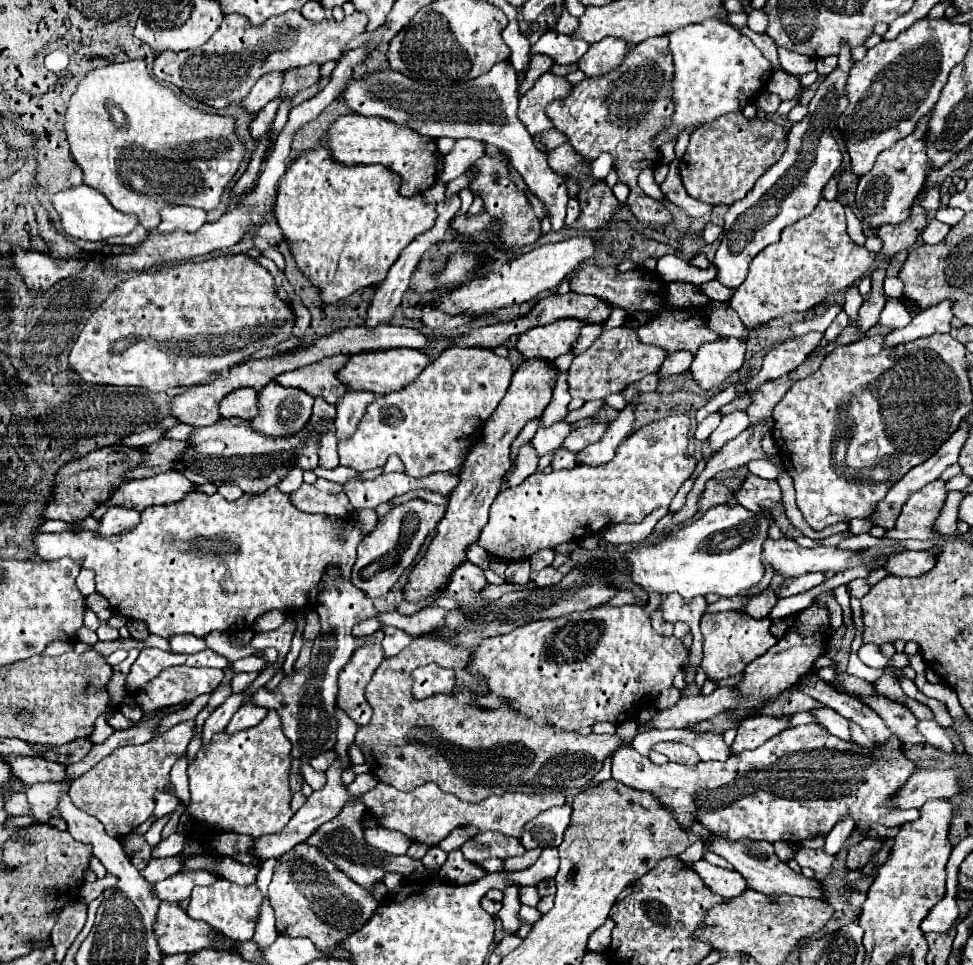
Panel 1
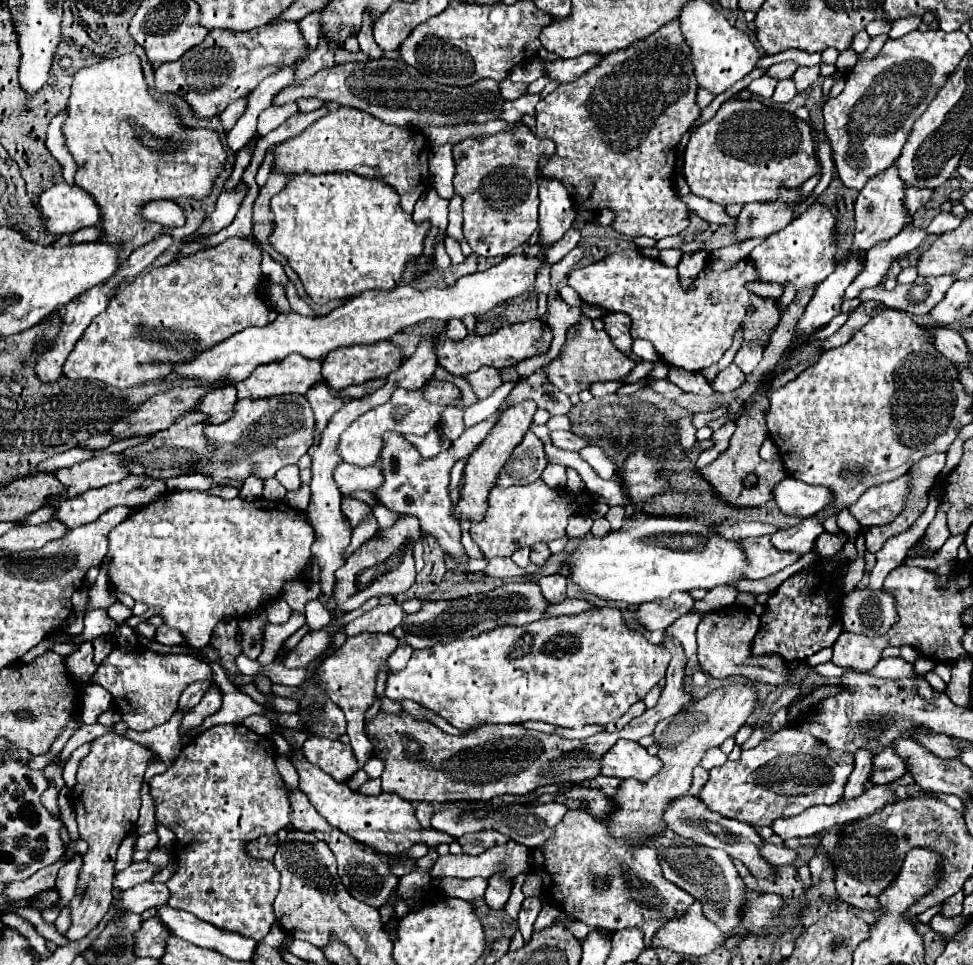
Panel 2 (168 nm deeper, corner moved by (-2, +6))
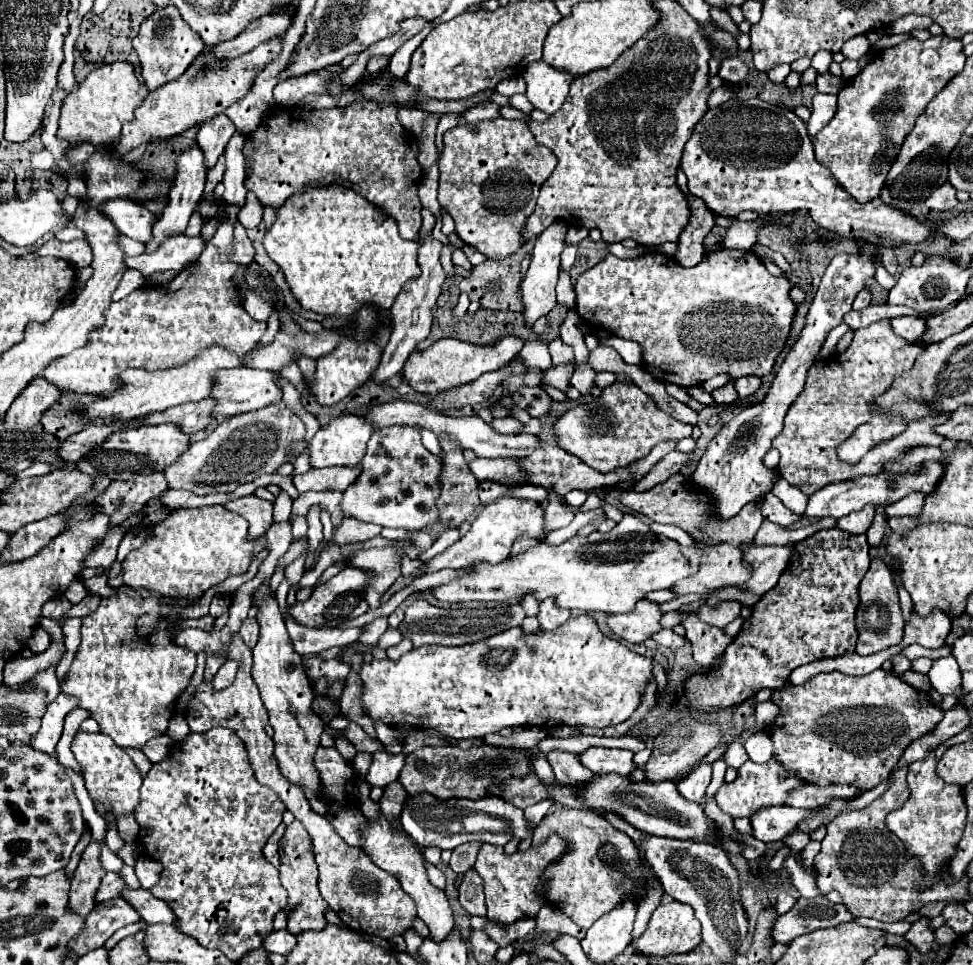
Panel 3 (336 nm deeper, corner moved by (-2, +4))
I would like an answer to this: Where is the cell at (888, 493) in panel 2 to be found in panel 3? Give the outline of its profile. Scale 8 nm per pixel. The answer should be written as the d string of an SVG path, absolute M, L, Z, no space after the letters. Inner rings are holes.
M863 507L861 511L841 517L837 527L843 531L849 531L849 533L865 533L869 529L873 517L875 517L875 507Z

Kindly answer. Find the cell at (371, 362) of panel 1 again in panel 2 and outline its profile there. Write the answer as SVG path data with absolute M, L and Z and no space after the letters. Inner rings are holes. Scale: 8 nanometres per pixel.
M377 341L377 345L353 345L353 349L337 349L337 351L329 353L323 359L321 375L327 383L327 387L333 387L339 391L349 385L361 385L369 379L387 377L389 373L393 373L393 369L399 369L401 363L403 363L403 359L401 359L399 347L395 347L391 341Z

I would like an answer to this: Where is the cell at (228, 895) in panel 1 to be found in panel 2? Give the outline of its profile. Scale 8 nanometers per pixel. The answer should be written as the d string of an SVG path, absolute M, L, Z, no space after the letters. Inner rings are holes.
M217 725L217 727L211 727L209 731L203 731L201 735L197 735L191 743L187 743L181 753L175 757L173 765L161 773L161 775L155 775L151 781L149 781L149 787L151 787L151 797L155 801L155 819L157 819L157 825L165 825L167 829L171 829L175 833L175 843L173 843L173 857L177 859L177 869L175 873L171 875L171 879L165 883L171 891L169 895L169 905L175 907L175 909L183 909L183 911L189 911L193 913L195 917L199 917L201 921L207 921L223 931L231 931L231 933L241 933L243 937L253 937L255 941L261 941L271 925L275 923L275 913L273 913L273 901L279 893L279 871L275 869L273 861L259 861L259 859L253 859L245 847L249 841L261 837L261 835L275 835L279 829L287 827L289 825L289 813L291 813L291 805L289 805L289 799L287 799L287 791L281 789L281 775L275 767L275 749L271 745L271 741L267 737L261 737L253 731L249 731L245 725Z

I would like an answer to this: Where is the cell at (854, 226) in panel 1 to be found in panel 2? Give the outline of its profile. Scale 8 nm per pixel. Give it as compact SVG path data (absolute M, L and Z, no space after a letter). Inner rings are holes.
M951 275L941 277L917 277L915 283L899 285L893 290L886 290L885 287L873 287L865 289L859 299L867 301L879 301L887 308L913 313L913 315L925 315L929 313L947 293L947 289L955 283Z

